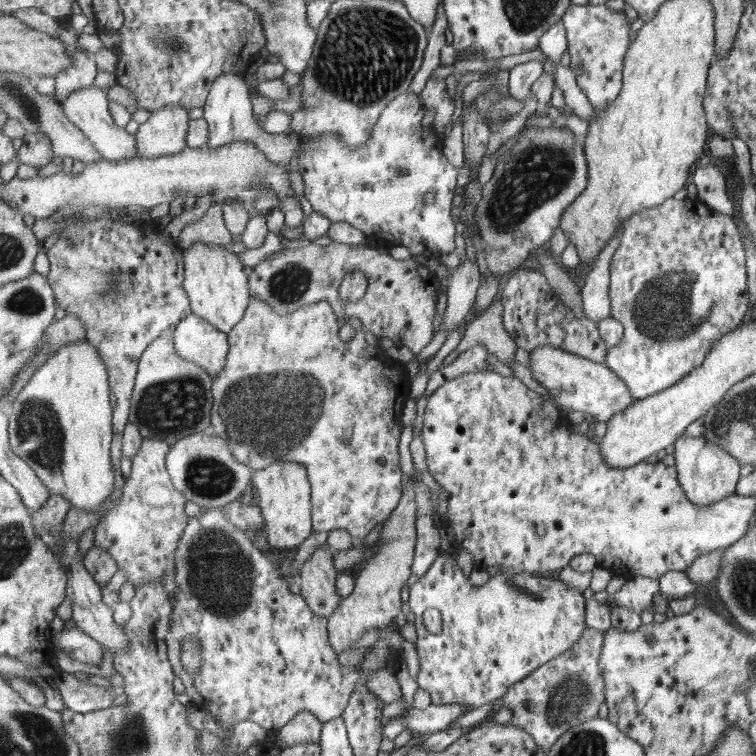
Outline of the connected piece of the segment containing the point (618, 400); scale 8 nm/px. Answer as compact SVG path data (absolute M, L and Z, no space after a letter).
M553 345L537 347L529 352L529 357L533 376L554 396L554 402L565 412L587 412L594 421L607 423L636 401L626 382L606 363L592 361Z

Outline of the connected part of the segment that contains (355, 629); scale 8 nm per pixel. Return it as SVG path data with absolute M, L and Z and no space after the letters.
M409 478L406 483L401 503L392 516L384 524L380 535L381 546L375 556L371 556L356 577L354 591L341 601L333 616L328 619L330 643L339 653L349 649L353 642L357 642L363 634L376 628L383 630L391 625L393 619L399 616L403 609L403 586L413 576L416 545L418 541L417 498L415 498L415 484Z

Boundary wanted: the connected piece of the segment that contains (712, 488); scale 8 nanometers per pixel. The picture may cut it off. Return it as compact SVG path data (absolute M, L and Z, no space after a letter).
M685 431L681 434L670 449L675 458L674 467L677 470L678 483L687 499L695 506L713 505L726 497L735 494L735 486L738 485L739 462L727 451L719 448L715 443L709 442L703 436L691 438Z

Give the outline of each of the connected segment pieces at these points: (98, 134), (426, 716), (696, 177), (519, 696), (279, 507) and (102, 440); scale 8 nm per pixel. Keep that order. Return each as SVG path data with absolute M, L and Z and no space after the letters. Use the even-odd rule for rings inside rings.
M89 86L83 90L75 90L61 104L67 118L74 122L81 130L86 132L87 138L95 144L102 154L102 158L111 161L122 161L139 157L137 151L137 136L131 134L125 128L115 124L111 112L109 112L108 91L97 86Z
M430 704L426 709L414 708L406 715L393 717L384 726L384 736L395 740L401 732L410 730L430 735L444 731L451 722L455 722L463 712L471 710L466 704Z
M702 163L691 174L691 182L696 186L697 198L706 203L713 210L730 216L734 214L731 201L728 199L725 188L725 179L718 167L710 163Z
M588 627L571 650L510 686L502 698L502 706L512 713L510 723L526 730L548 752L568 730L597 718L601 706L607 702L606 678L600 663L604 646L605 631Z
M276 462L265 470L254 471L252 485L259 495L259 506L265 519L265 532L270 546L278 550L288 551L306 544L313 533L314 510L312 485L308 477L308 469L300 462Z
M87 338L85 339L75 339L73 342L67 343L65 346L62 346L56 353L49 355L49 358L44 362L43 366L37 368L34 374L31 376L28 383L23 387L23 389L18 393L17 398L12 403L12 413L10 415L10 445L13 449L13 452L20 456L37 474L42 477L43 484L49 487L49 492L55 496L63 496L65 500L69 500L69 504L71 504L71 508L73 510L83 510L83 512L91 512L91 510L97 508L97 510L101 510L99 506L113 494L113 488L115 488L115 470L114 470L114 458L112 457L112 441L114 440L114 408L111 406L111 391L113 391L112 386L110 385L110 372L108 371L106 362L102 359L98 348L95 345L92 345Z

